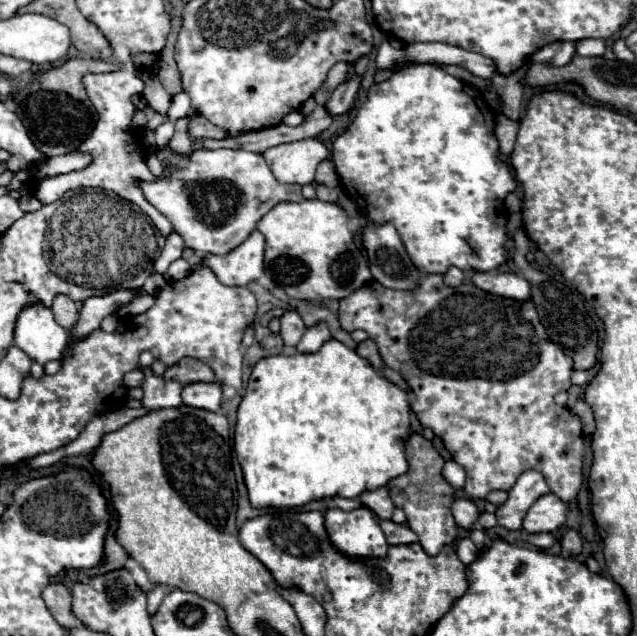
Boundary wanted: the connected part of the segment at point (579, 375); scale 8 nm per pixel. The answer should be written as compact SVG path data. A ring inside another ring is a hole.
M598 360L595 364L598 365L595 365L589 370L575 370L571 376L572 384L584 387L591 382L594 376L598 373L598 370L600 370L600 360Z

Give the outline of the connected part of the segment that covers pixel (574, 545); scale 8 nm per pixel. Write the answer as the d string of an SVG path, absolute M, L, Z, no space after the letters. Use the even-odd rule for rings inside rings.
M568 528L568 530L562 534L560 544L562 544L562 552L564 552L566 556L576 556L576 554L580 554L580 550L582 550L580 532Z

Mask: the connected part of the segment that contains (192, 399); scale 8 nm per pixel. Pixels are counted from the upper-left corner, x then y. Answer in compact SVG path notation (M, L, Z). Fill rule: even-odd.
M192 382L184 386L182 400L188 406L218 412L222 404L222 384L218 382Z

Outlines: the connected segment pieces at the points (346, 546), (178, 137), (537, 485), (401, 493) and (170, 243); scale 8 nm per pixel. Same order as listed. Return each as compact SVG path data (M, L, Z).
M360 506L344 512L338 508L324 512L324 526L330 544L346 558L384 558L388 550L386 536L374 514Z
M192 112L192 114L188 114L188 116L184 116L184 118L180 118L180 120L176 122L176 132L174 132L174 136L172 136L170 144L168 144L170 150L180 152L180 154L192 152L192 140L190 140L190 134L188 134L188 122L190 122L194 116L198 116L198 112Z
M528 470L528 472L522 472L522 474L524 476L520 476L516 480L516 484L510 488L508 500L502 506L498 506L496 512L494 512L498 524L508 528L508 530L520 530L524 516L526 516L528 508L532 506L532 502L538 496L550 492L550 488L546 486L540 472Z
M412 434L406 442L406 454L408 454L408 464L410 470L402 476L396 476L388 482L388 492L396 508L402 508L406 514L408 526L418 534L420 544L426 554L436 556L444 544L452 544L458 528L452 518L450 506L454 498L452 486L442 478L442 466L444 458L434 450L432 442L428 442L420 434Z
M172 230L172 232L168 234L168 238L166 238L166 246L164 246L162 254L160 254L158 260L154 262L154 272L164 274L164 272L168 270L170 262L174 262L176 258L182 256L182 250L184 250L184 248L186 248L186 244L184 244L182 236L180 236L176 230Z

